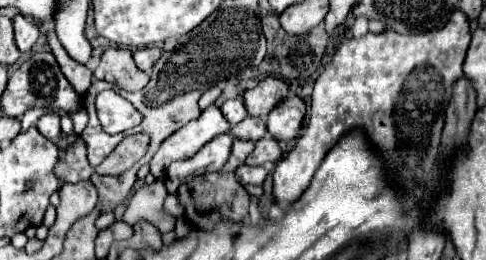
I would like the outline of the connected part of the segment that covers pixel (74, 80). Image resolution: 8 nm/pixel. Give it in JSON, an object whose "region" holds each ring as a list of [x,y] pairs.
{"region":[[[47,27],[45,33],[47,33],[51,51],[53,51],[53,55],[55,55],[57,63],[59,63],[63,75],[67,77],[67,81],[71,83],[71,87],[73,87],[79,95],[83,95],[83,93],[89,89],[89,85],[91,85],[91,77],[93,77],[91,69],[85,67],[83,63],[75,63],[75,59],[71,59],[71,57],[67,55],[65,47],[59,43],[59,39],[57,39],[57,35],[53,33],[51,27]]]}

